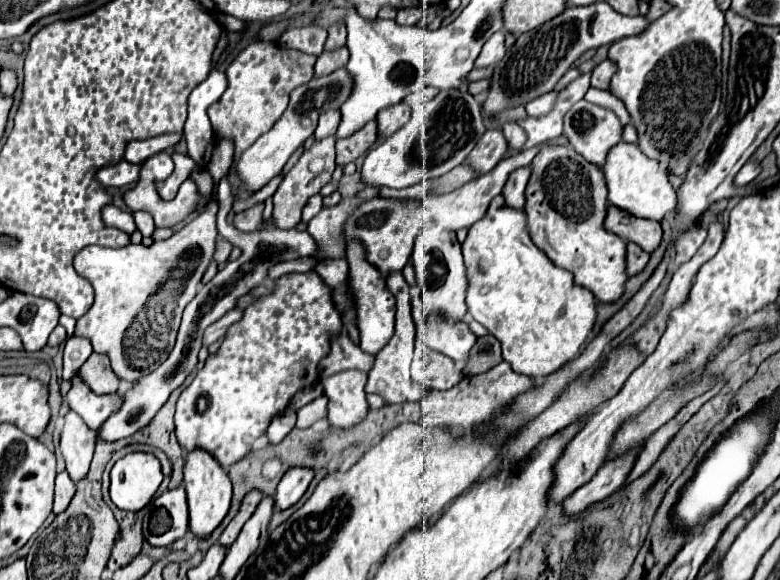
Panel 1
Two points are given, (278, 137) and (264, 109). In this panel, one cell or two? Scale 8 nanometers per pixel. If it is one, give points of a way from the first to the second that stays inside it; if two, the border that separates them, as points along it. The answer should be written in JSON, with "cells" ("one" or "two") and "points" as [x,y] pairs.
{"cells":"two","points":[[242,153],[247,148],[252,147],[261,136],[264,136],[269,130],[274,128],[274,125],[281,119],[289,105],[291,92],[298,88]]}

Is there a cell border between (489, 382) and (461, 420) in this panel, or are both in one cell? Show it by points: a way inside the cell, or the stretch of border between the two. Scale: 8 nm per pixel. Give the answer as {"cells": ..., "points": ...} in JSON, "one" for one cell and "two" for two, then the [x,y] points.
{"cells":"one","points":[[480,394],[480,404]]}

